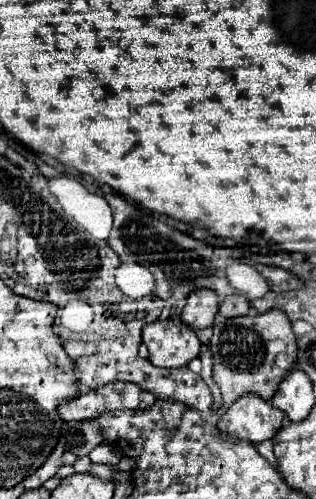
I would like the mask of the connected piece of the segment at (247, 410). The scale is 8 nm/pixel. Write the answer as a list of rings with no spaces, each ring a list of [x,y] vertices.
[[[248,392],[228,408],[228,412],[218,422],[218,428],[222,432],[230,432],[238,440],[260,444],[276,434],[276,430],[282,426],[282,420],[282,410],[274,408],[258,394]]]

